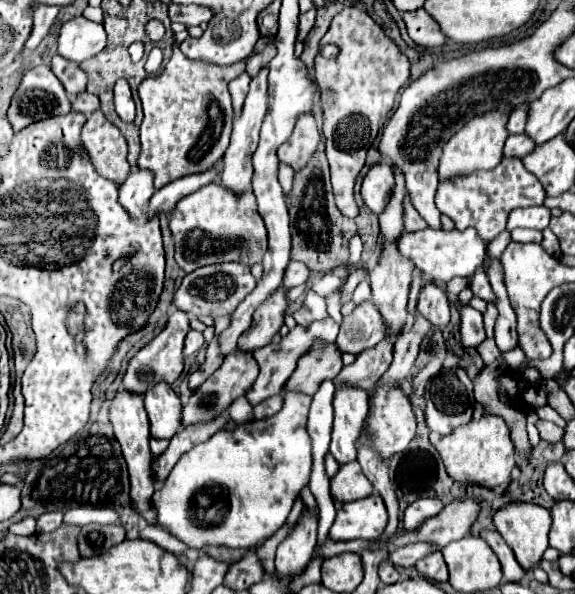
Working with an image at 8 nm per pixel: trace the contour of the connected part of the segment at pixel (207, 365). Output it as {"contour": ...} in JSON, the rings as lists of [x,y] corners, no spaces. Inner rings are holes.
{"contour":[[[218,334],[212,338],[212,342],[206,346],[206,362],[190,376],[190,388],[196,390],[206,378],[210,378],[220,364],[224,362],[224,354],[220,354],[220,344],[218,344]]]}

